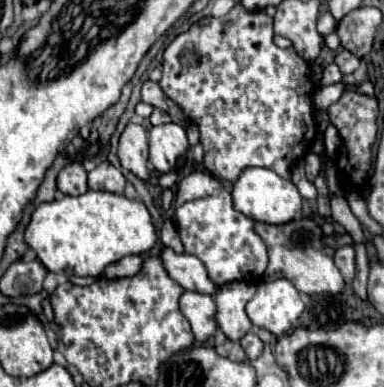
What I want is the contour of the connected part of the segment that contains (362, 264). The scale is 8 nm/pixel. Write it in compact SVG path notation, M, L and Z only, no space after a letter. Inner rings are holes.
M354 244L356 248L356 276L354 276L354 292L360 298L366 298L366 282L368 282L368 252L362 244Z

